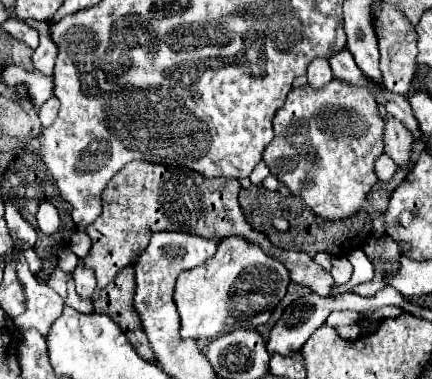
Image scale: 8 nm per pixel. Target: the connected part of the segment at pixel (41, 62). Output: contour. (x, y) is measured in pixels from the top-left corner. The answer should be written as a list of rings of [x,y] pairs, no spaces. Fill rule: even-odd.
[[[31,19],[25,22],[39,32],[39,46],[32,54],[32,68],[42,72],[42,74],[52,74],[54,68],[54,58],[58,54],[58,48],[54,42],[50,42],[50,26],[43,21],[34,21]]]

